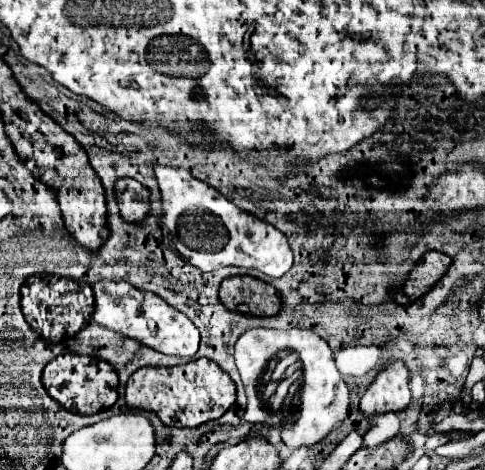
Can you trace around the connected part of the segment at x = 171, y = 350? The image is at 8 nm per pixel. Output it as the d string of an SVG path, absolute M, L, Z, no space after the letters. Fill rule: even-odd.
M99 281L93 285L95 295L95 317L93 321L115 331L123 333L159 353L165 355L187 355L193 357L199 349L199 331L197 327L177 309L167 305L161 297L149 291L139 291L137 287L125 281Z

